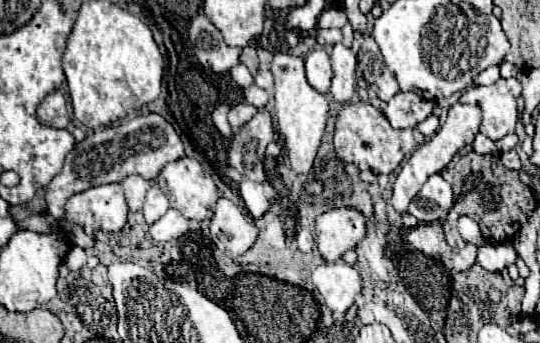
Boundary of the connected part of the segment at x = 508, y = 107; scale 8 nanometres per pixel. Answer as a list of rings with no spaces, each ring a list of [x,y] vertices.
[[[498,79],[488,87],[470,87],[462,91],[458,103],[478,105],[482,111],[480,133],[492,141],[502,139],[508,133],[514,133],[518,123],[518,105],[516,99],[522,87],[518,79]]]

